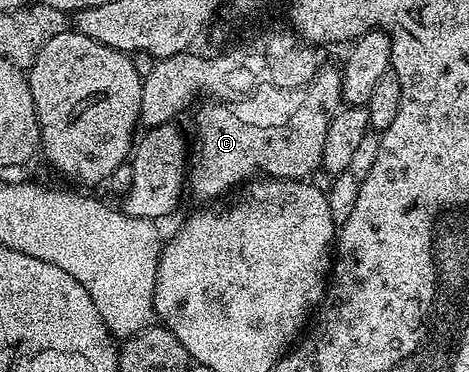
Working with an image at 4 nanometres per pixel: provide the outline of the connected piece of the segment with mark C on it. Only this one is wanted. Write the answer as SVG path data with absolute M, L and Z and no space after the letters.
M332 65L325 66L324 69L326 74L321 75L316 86L312 87L312 92L308 94L307 102L300 107L299 114L296 114L291 129L260 131L254 127L245 127L213 101L205 102L205 107L197 106L196 139L194 135L194 150L190 155L186 176L186 187L190 195L204 199L200 201L216 201L257 177L304 181L312 177L308 175L319 172L326 149L328 126L342 103L340 71Z

